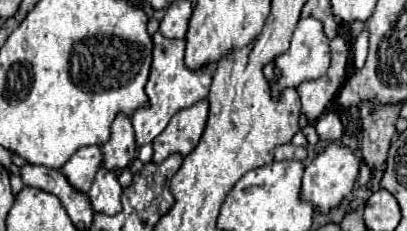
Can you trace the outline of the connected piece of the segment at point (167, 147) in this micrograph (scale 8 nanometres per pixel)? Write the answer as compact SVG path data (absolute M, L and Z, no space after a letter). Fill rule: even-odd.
M199 100L189 108L179 110L169 126L153 140L153 162L161 164L169 154L183 154L187 156L199 142L209 116L209 102Z

